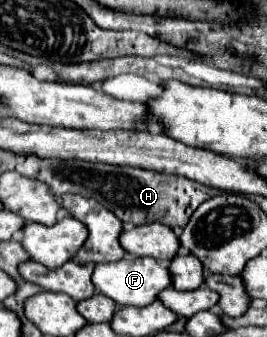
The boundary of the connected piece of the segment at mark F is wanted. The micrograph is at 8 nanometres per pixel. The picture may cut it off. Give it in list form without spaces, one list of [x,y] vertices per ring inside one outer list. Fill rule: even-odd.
[[[125,255],[123,259],[115,263],[99,263],[93,271],[93,285],[99,293],[113,299],[117,305],[133,305],[133,307],[145,307],[157,299],[157,295],[171,285],[171,275],[167,267],[163,267],[159,261],[151,257],[135,257]]]

